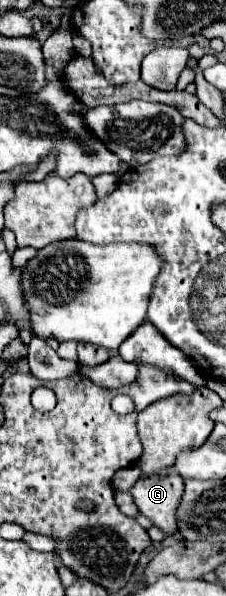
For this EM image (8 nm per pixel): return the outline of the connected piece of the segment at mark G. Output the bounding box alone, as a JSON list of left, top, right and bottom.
[131,468,183,534]

